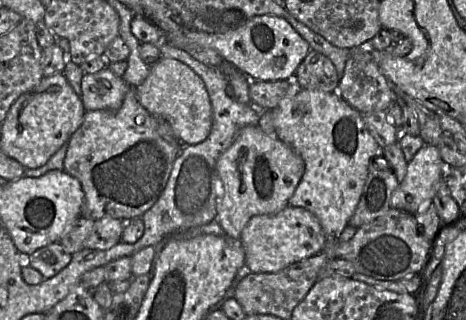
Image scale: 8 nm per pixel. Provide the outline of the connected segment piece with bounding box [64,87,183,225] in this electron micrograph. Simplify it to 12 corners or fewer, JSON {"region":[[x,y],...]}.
{"region":[[136,87],[86,111],[64,171],[80,217],[124,222],[158,200],[183,145]]}

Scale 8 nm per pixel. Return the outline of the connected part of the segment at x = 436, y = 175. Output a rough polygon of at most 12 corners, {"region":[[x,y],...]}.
{"region":[[424,145],[407,163],[390,206],[415,214],[432,202],[446,164]]}

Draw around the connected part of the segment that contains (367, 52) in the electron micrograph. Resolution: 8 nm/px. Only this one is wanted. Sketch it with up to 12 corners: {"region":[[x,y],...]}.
{"region":[[370,41],[350,49],[338,95],[360,113],[397,101]]}

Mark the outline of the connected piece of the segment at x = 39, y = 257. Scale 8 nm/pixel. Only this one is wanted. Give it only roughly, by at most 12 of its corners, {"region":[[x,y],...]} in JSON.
{"region":[[59,242],[37,249],[28,265],[45,279],[71,261]]}

